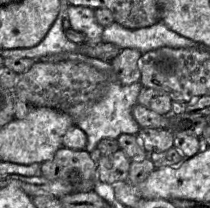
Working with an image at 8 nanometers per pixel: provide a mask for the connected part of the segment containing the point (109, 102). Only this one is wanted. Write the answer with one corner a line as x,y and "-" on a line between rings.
60,53
48,55
40,58
35,58
38,62
62,62
75,61
86,63
96,69
104,72
108,80
108,89
105,96
97,102
92,108
84,113
79,120
76,120
75,126
82,129
88,138
86,151
92,153
97,148
98,143
102,139
117,139
121,134
136,135
141,127
132,116
132,108
137,104
138,94
143,87
140,82
131,85
123,85
117,78
110,62
100,60
98,58
88,57
80,53

